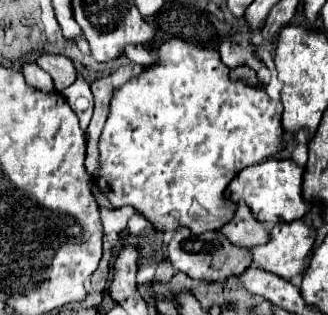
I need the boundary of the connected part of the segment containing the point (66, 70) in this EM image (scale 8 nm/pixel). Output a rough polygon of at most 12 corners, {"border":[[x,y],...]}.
{"border":[[40,55],[36,63],[52,75],[58,91],[78,77],[74,63],[64,55]]}

